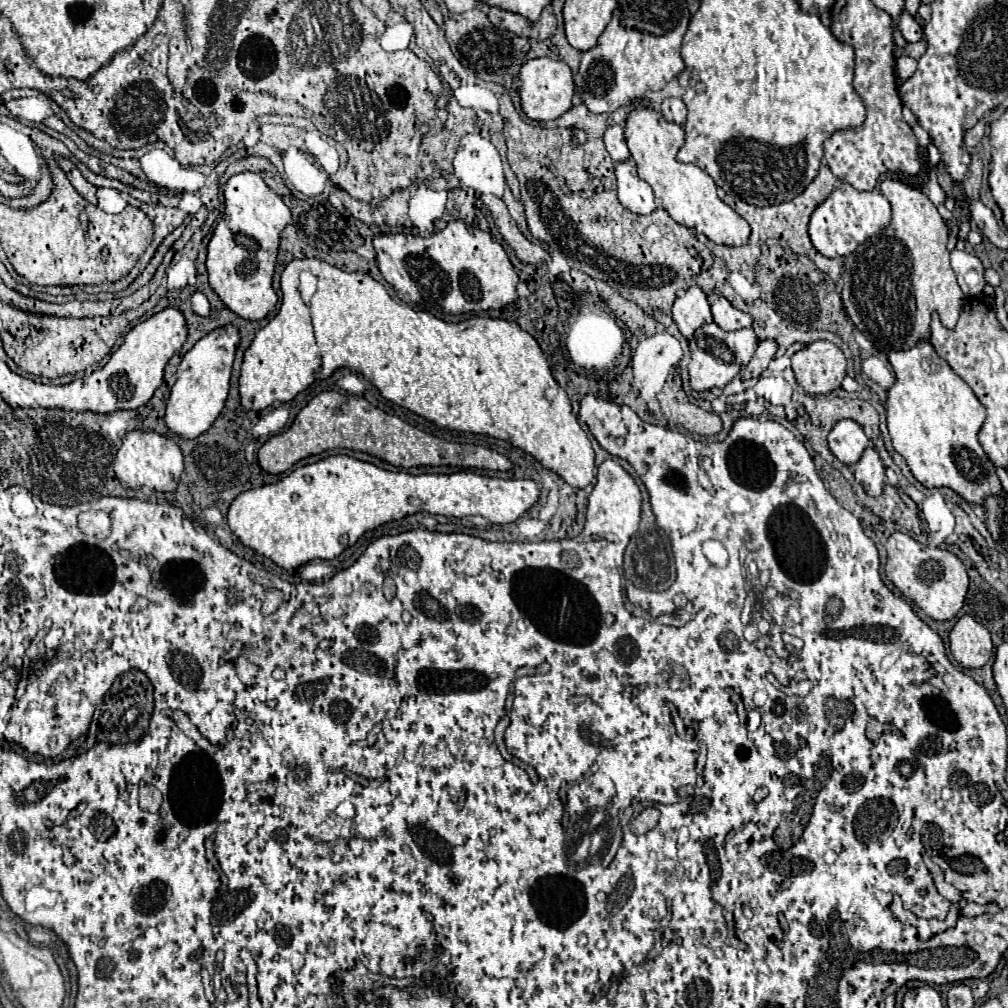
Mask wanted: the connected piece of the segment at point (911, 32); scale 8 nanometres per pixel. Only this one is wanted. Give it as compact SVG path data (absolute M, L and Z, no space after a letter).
M904 10L904 14L900 16L900 32L906 38L906 42L920 42L922 40L922 26Z

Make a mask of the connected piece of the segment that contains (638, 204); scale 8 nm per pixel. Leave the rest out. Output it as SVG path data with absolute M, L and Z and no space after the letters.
M632 158L616 164L616 180L618 180L618 200L622 206L636 214L650 214L656 208L654 194L650 184L638 178L636 164Z

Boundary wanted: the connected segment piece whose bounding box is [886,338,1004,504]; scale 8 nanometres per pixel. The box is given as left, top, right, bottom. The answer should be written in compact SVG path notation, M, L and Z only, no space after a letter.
M926 338L910 350L888 352L888 360L896 380L888 388L886 424L894 450L906 458L914 478L926 488L948 486L976 504L982 504L990 494L1004 494L994 464L976 438L986 410L976 400L972 388L952 372Z

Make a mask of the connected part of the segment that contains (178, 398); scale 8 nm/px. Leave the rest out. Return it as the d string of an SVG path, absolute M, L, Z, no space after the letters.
M228 324L212 330L208 336L204 336L204 340L198 340L194 348L184 354L178 366L178 380L172 386L172 394L168 398L164 416L166 426L174 434L182 438L196 438L202 432L206 432L220 416L230 390L232 364L238 344L240 344L240 332L236 326Z

